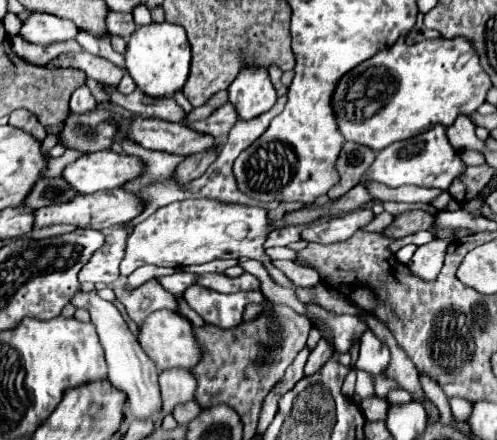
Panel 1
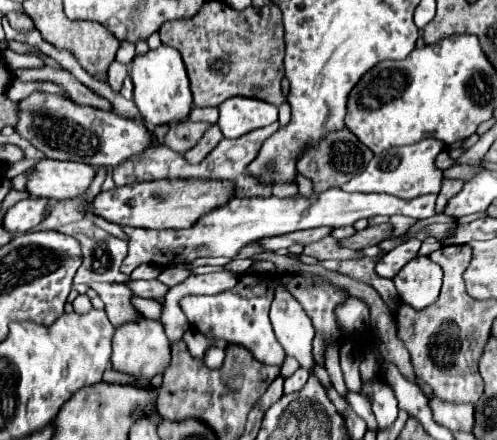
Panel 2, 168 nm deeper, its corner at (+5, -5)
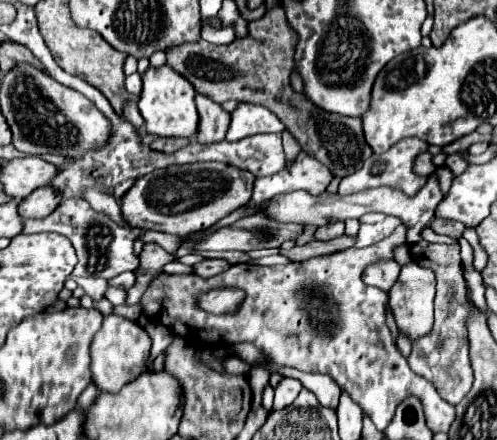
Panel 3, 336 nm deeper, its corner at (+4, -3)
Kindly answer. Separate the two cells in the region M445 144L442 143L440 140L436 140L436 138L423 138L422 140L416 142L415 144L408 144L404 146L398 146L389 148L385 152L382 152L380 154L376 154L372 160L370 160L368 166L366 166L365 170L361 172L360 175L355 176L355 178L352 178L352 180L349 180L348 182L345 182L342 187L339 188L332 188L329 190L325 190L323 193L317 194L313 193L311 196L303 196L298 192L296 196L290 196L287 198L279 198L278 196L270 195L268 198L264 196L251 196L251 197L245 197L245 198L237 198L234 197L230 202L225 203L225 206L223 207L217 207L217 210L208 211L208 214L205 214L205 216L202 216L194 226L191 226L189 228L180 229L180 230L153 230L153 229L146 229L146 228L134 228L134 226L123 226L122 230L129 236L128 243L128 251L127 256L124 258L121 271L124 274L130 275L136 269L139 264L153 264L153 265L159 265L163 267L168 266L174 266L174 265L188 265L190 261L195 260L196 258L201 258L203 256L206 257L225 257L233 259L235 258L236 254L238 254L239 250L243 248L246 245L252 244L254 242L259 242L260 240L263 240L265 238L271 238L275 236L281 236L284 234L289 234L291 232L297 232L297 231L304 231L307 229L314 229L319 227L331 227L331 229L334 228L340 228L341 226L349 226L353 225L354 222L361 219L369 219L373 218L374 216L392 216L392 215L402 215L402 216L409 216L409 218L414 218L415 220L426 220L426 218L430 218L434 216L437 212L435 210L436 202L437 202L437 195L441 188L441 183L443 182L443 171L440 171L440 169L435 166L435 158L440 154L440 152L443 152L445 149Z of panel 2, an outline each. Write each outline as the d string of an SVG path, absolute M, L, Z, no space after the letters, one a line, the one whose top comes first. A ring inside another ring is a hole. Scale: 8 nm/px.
M423 138L415 144L389 148L376 154L365 170L345 182L341 190L348 193L383 193L400 199L412 200L425 194L437 194L443 182L443 171L435 166L435 158L443 152L445 144L436 138Z
M339 188L325 190L323 193L313 193L311 196L303 196L298 192L296 196L287 198L279 198L270 195L268 198L264 196L251 196L245 198L234 197L230 202L225 203L223 207L217 207L217 210L208 211L208 214L202 216L194 226L180 230L153 230L146 228L134 228L134 226L123 226L122 230L129 236L127 256L124 258L121 271L130 275L139 264L153 264L163 267L174 265L188 265L190 261L196 258L206 257L225 257L233 259L239 250L246 245L259 242L265 238L281 236L291 232L304 231L319 227L340 228L341 226L353 225L354 222L361 219L369 219L374 216L392 216L402 215L409 216L415 220L426 220L434 216L437 202L437 194L425 194L412 200L400 199L397 196L383 193L348 193Z

